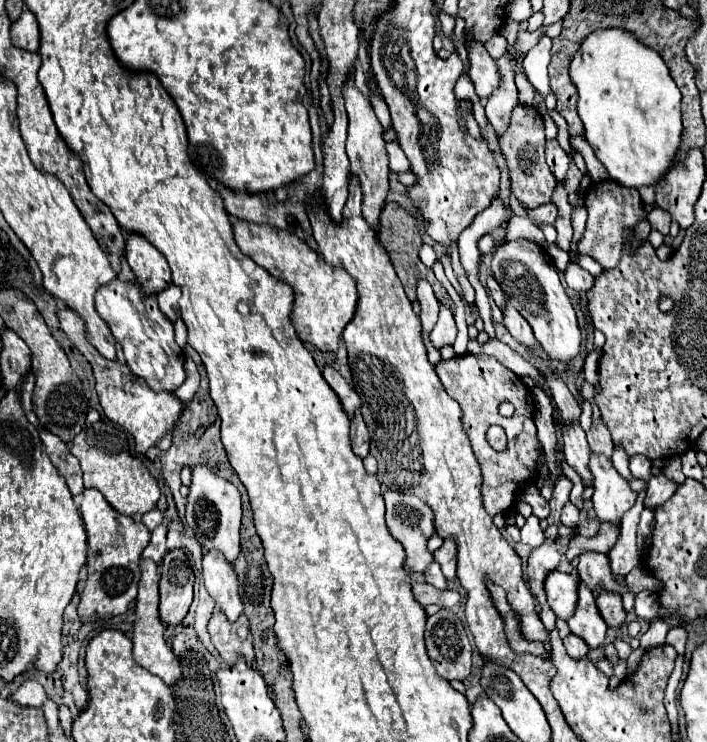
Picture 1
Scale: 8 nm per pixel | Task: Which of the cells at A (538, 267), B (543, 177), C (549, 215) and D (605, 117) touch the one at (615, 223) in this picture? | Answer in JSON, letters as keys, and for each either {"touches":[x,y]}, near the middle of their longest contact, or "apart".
{"A":"apart","B":"apart","C":"apart","D":{"touches":[623,185]}}

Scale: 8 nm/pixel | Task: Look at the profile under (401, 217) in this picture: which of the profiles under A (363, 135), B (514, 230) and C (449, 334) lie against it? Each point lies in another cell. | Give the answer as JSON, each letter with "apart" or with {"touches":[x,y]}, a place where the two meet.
{"A":{"touches":[379,217]},"B":"apart","C":{"touches":[447,307]}}

